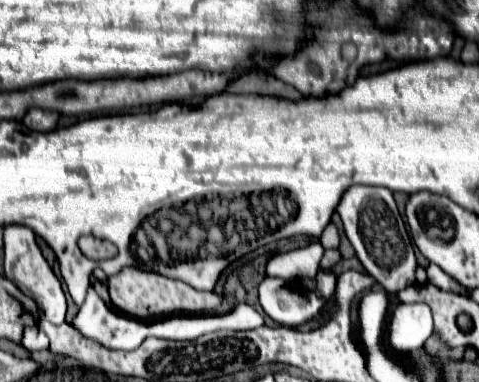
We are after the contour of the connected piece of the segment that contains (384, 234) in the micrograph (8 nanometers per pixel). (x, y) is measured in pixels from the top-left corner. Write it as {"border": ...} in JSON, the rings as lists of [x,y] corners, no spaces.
{"border":[[[363,185],[351,187],[351,191],[343,195],[337,213],[341,215],[347,239],[351,241],[361,265],[371,277],[377,279],[379,285],[383,285],[383,289],[387,289],[387,293],[397,293],[415,281],[415,251],[389,189]]]}

